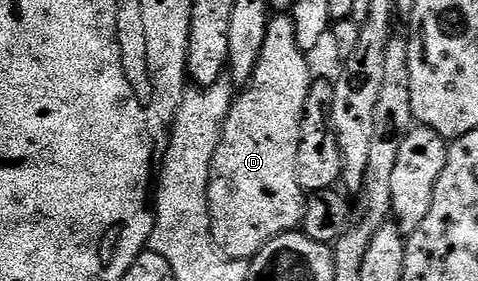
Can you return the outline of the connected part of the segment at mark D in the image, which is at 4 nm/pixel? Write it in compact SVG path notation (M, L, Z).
M270 16L267 39L263 43L263 51L259 51L255 75L251 75L249 84L234 96L209 176L211 235L217 248L230 261L248 262L263 246L271 243L271 239L294 232L305 218L307 194L299 183L297 156L301 120L305 114L309 89L315 80L314 74L309 74L309 60L299 43L295 43L295 23L292 16Z

